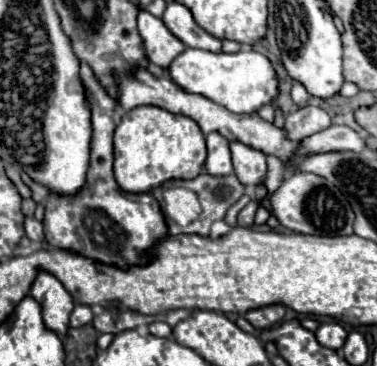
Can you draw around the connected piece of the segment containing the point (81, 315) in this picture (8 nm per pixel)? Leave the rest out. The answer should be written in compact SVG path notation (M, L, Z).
M76 305L72 315L70 315L70 327L82 327L82 325L88 325L92 321L92 311L88 305Z

